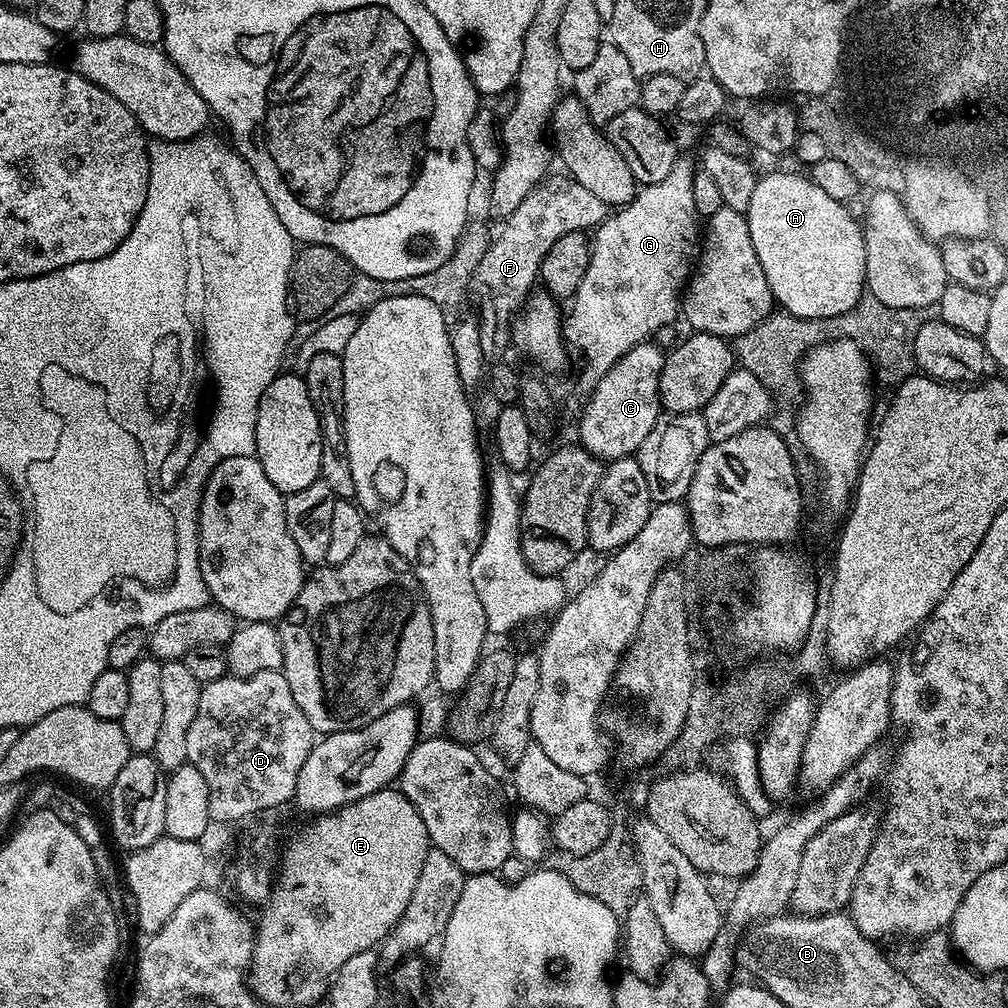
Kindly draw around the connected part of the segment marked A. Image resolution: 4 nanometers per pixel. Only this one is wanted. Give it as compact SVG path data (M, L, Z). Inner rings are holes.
M772 172L769 176L761 175L754 186L754 194L750 197L750 204L746 213L750 242L754 244L754 254L758 254L758 262L762 262L762 270L766 274L766 282L772 291L773 301L783 311L798 318L830 318L843 312L848 312L860 300L866 292L866 242L864 241L864 229L861 221L856 220L847 212L845 205L839 200L830 198L822 186L818 186L807 175L795 176L792 172Z

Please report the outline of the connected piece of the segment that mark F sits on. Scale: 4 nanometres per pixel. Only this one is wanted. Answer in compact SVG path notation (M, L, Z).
M575 182L548 183L541 183L529 196L522 198L522 206L518 206L518 210L514 210L514 214L510 214L501 223L504 225L500 230L498 228L489 249L477 266L474 290L476 288L480 295L478 319L485 361L499 361L503 357L500 355L510 348L510 325L514 313L533 291L532 283L537 283L542 258L546 258L550 246L554 246L562 234L595 229L610 215L610 205L602 202L602 198L590 194L586 186L578 186Z

